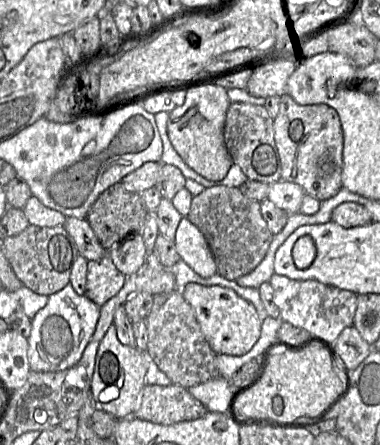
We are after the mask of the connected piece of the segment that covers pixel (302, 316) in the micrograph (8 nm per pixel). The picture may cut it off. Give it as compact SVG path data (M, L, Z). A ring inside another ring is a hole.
M274 273L270 278L273 301L281 312L281 318L309 333L334 342L342 330L352 326L357 306L357 294L323 284L317 280L293 280Z

